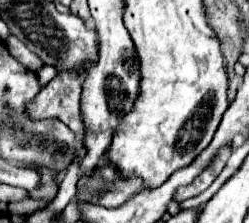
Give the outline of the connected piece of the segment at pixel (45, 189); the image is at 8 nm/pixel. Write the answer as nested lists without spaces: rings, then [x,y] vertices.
[[[27,166],[27,168],[33,168],[39,172],[39,188],[31,190],[29,192],[29,198],[45,198],[45,200],[51,200],[55,198],[57,194],[57,188],[59,188],[59,172],[51,170],[51,168],[43,168],[43,166]]]

